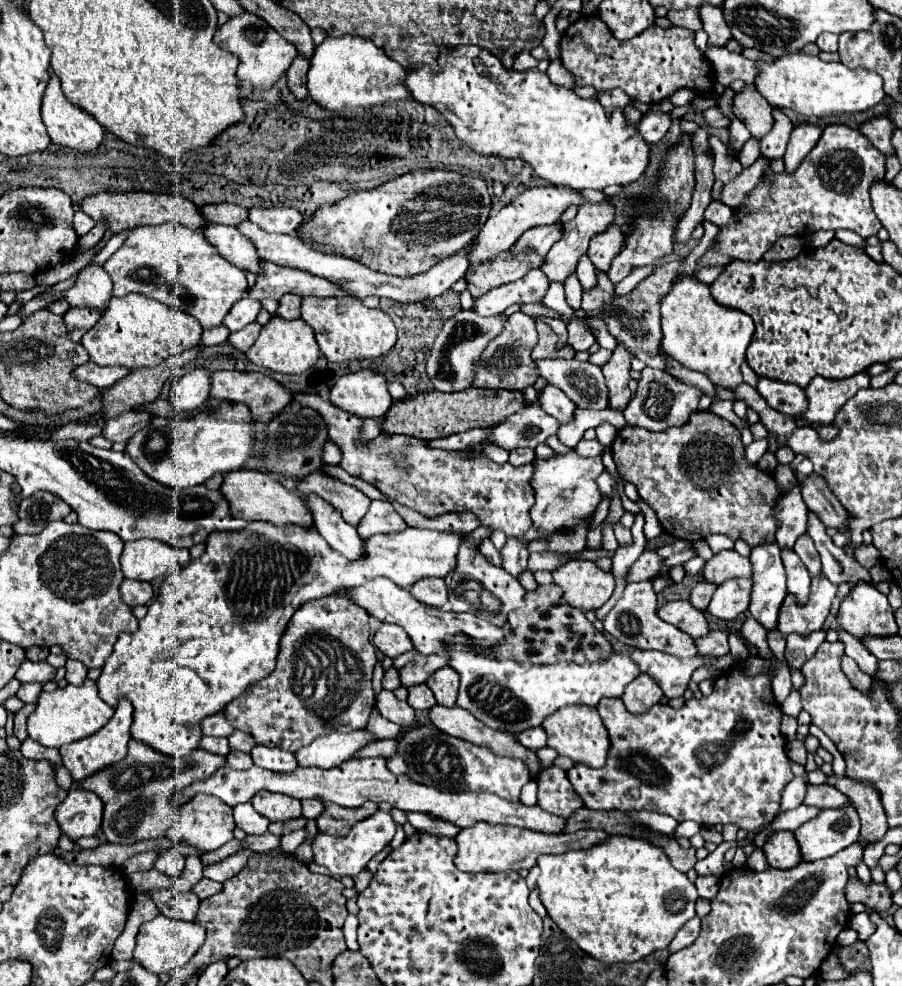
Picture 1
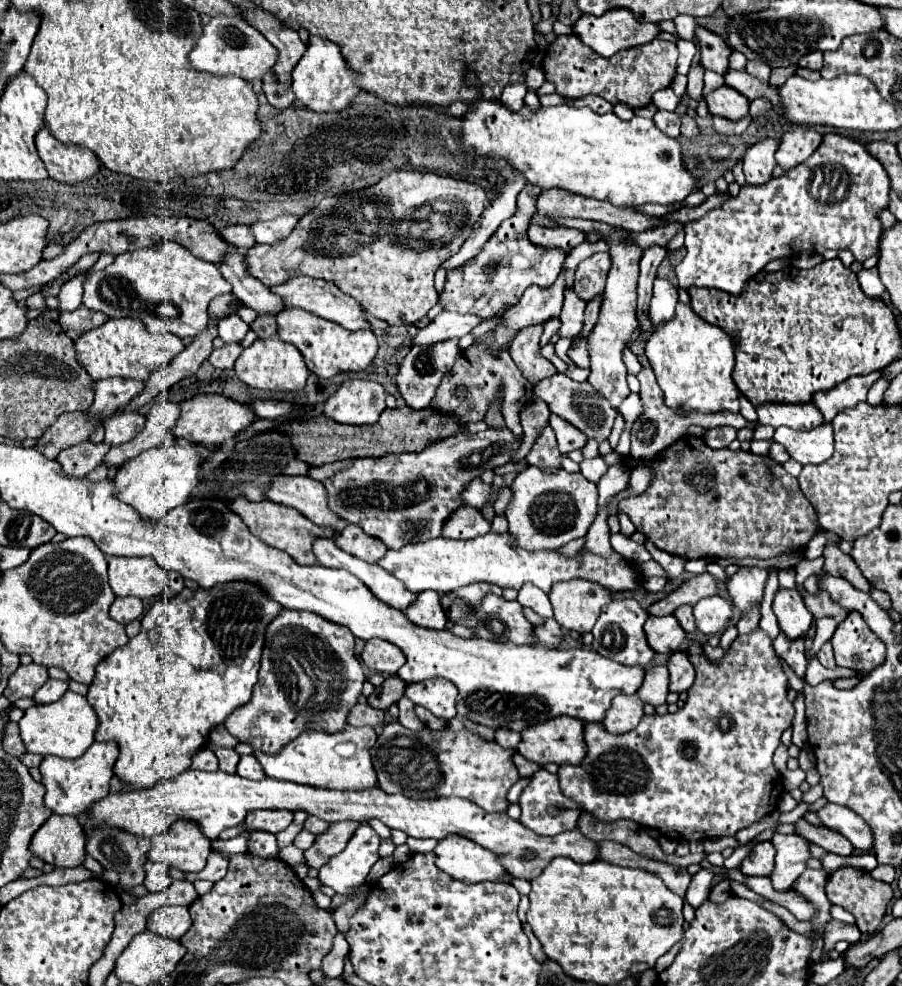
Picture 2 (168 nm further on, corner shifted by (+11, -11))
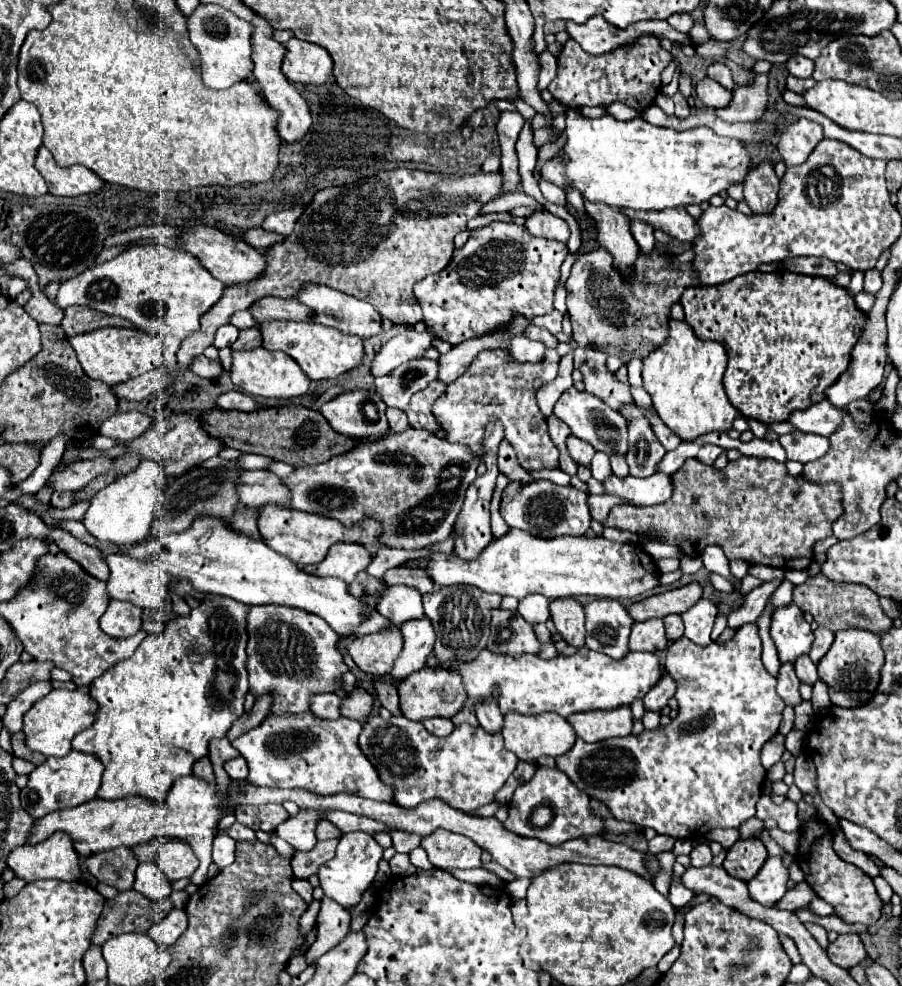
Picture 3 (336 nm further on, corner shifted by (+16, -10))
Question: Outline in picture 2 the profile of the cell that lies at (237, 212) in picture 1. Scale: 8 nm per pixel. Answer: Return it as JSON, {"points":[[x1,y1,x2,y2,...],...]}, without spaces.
{"points":[[245,225,225,227,225,229,221,231,221,235,223,235,223,239,227,239,227,241,233,243,235,247,239,247,241,251,247,251,247,249,251,249,253,245,257,245,255,235,253,235,253,233,249,231,249,227,245,227]]}

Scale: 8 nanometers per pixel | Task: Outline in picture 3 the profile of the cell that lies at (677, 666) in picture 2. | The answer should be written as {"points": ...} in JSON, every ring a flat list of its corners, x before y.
{"points":[[664,672,664,678,660,678,660,682,656,682,656,686,644,696,646,710,662,710,674,696,674,692,676,692,676,680,668,672]]}

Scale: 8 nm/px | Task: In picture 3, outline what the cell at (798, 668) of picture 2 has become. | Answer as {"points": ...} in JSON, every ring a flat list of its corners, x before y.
{"points":[[780,664,780,670,778,670,776,680,778,680,776,690,778,690,780,698,782,698,786,704,796,706,802,698,800,698,800,692,798,692,800,680,798,680,798,676,796,676,796,672,794,672,794,664]]}

